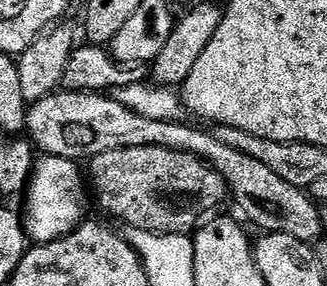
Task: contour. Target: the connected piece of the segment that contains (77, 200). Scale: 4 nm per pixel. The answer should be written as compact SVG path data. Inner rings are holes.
M43 156L36 161L25 192L25 214L21 216L24 232L32 243L48 244L60 240L84 223L83 212L89 194L84 173L82 176L79 168L76 161L56 156Z

